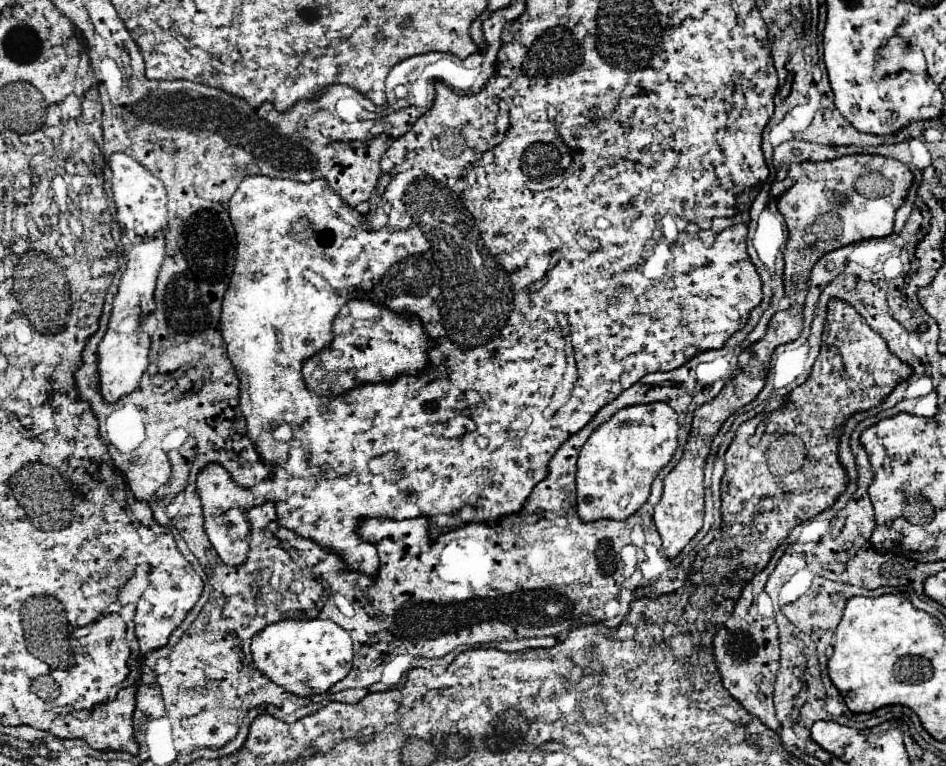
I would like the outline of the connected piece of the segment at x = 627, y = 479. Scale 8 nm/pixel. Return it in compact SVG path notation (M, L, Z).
M666 402L626 406L594 430L578 456L576 512L580 520L626 520L632 516L650 496L650 486L660 468L664 468L678 450L676 430L678 416Z

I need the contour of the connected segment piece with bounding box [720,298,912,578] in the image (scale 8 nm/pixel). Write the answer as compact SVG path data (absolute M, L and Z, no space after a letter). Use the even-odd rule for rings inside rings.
M836 298L830 300L826 334L822 336L822 350L820 350L818 362L814 362L814 370L810 378L802 386L798 386L798 390L792 390L786 396L780 410L760 412L748 422L744 422L738 428L734 440L730 442L730 448L726 450L726 456L724 456L726 474L722 478L722 530L720 534L722 538L730 538L730 562L734 562L734 574L746 574L746 578L752 578L754 574L764 570L774 550L786 540L786 536L792 532L794 526L830 508L840 498L840 494L846 492L848 472L838 460L838 442L842 436L844 422L856 412L880 406L884 398L894 390L894 386L904 382L910 374L912 374L912 368L890 352L886 340L878 332L874 332L868 326L868 322L848 302L842 302ZM782 434L794 434L802 438L806 446L806 454L798 470L786 476L774 476L768 468L766 452Z

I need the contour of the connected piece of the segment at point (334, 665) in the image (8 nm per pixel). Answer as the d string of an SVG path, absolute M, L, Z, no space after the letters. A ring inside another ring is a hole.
M280 620L264 630L260 634L254 634L251 643L252 660L254 667L264 676L268 672L268 678L282 686L284 690L296 694L296 696L314 696L326 692L334 682L348 676L352 670L352 638L350 634L334 624L332 620ZM292 636L296 640L304 640L302 644L292 644Z

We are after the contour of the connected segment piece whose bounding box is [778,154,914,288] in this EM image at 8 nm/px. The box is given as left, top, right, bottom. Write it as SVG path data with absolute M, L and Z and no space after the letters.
M856 154L856 156L842 156L834 162L802 162L804 174L796 180L796 184L782 194L778 200L778 210L786 220L790 238L788 248L806 248L806 288L810 270L826 252L836 248L868 240L868 238L884 238L890 236L894 230L894 214L902 206L912 186L912 172L898 160L886 156L872 156L872 154Z

